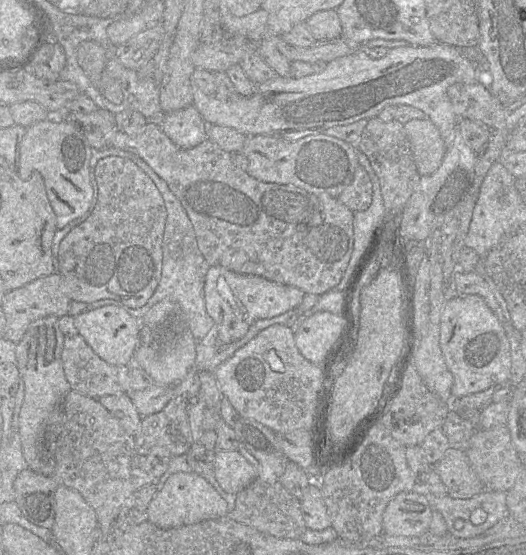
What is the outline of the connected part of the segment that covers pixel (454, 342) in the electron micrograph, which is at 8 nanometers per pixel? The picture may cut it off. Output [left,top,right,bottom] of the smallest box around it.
[440,295,510,398]

